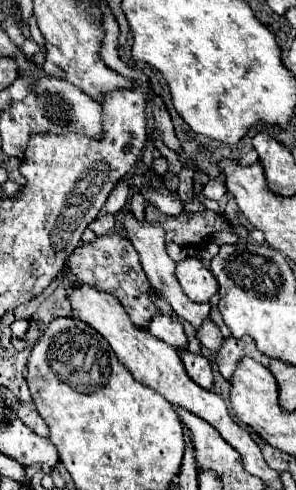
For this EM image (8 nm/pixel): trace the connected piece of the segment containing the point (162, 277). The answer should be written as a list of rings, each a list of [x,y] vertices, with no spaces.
[[[126,213],[122,223],[126,225],[126,235],[128,235],[128,239],[132,241],[134,249],[138,251],[138,255],[140,255],[140,265],[142,265],[146,277],[150,279],[152,287],[160,293],[162,299],[166,299],[166,301],[172,305],[172,309],[174,309],[174,313],[176,313],[178,317],[182,317],[182,319],[186,319],[188,323],[192,323],[194,329],[200,329],[200,327],[202,327],[202,321],[210,315],[210,305],[208,305],[208,303],[194,303],[194,301],[190,301],[190,297],[182,291],[182,287],[180,287],[180,283],[178,283],[178,279],[176,279],[176,263],[174,263],[174,261],[168,257],[168,253],[166,253],[164,229],[162,229],[158,223],[136,221],[132,213]]]

